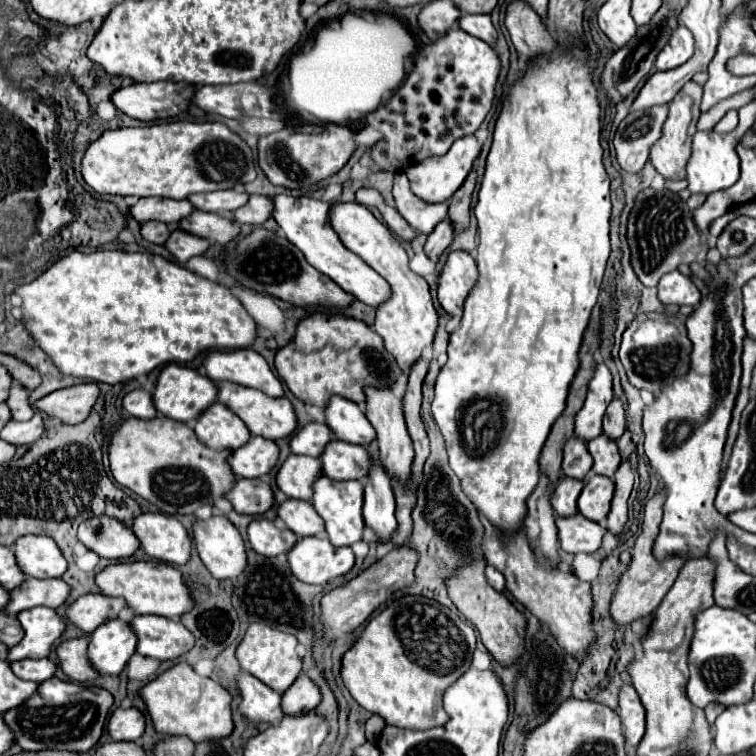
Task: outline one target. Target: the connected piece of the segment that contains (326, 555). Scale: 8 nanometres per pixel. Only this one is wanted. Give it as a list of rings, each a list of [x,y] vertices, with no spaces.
[[[325,535],[301,537],[289,551],[287,561],[291,573],[313,585],[323,585],[339,575],[345,575],[353,563],[351,547],[333,547]]]

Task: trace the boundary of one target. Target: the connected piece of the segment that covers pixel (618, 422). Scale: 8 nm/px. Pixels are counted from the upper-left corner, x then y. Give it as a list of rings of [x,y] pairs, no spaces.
[[[613,397],[603,417],[603,433],[609,439],[619,439],[625,431],[625,407],[619,397]]]

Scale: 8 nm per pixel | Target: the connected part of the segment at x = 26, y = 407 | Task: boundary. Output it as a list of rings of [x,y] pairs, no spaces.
[[[13,385],[13,389],[9,389],[9,399],[7,405],[11,409],[11,419],[13,421],[29,421],[33,417],[33,407],[29,405],[29,397],[27,391],[21,389],[21,385]]]

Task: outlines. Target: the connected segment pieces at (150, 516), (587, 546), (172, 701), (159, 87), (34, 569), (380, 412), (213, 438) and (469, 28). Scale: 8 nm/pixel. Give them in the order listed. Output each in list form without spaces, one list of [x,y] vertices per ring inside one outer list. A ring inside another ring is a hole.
[[[151,511],[151,513],[141,513],[139,517],[133,519],[133,533],[139,539],[139,547],[157,561],[169,563],[169,565],[183,565],[189,555],[191,555],[191,537],[187,533],[187,529],[171,515],[159,513],[159,511]]]
[[[555,515],[555,523],[559,529],[561,549],[567,553],[593,553],[599,549],[605,529],[599,523],[587,521],[583,515],[561,517]]]
[[[177,663],[141,687],[141,699],[161,735],[185,735],[191,741],[221,739],[233,731],[231,695],[213,679],[197,675],[187,663]]]
[[[155,81],[155,83],[133,83],[121,87],[111,95],[115,107],[139,121],[169,119],[185,111],[191,103],[195,87],[189,83]]]
[[[25,535],[13,545],[17,563],[27,577],[49,579],[61,577],[67,569],[67,561],[61,555],[57,543],[45,535]]]
[[[365,385],[365,397],[367,397],[365,417],[377,431],[377,449],[379,449],[381,463],[385,465],[389,475],[397,475],[399,479],[409,481],[413,447],[411,447],[411,439],[407,435],[405,421],[403,421],[403,401],[397,395],[393,395],[389,387],[371,387],[371,385]]]
[[[215,401],[197,417],[195,433],[205,445],[229,451],[239,449],[251,437],[247,425],[219,401]]]
[[[463,15],[459,19],[459,27],[463,31],[471,33],[473,37],[483,39],[489,45],[493,45],[495,39],[497,39],[497,31],[495,31],[489,15]]]

